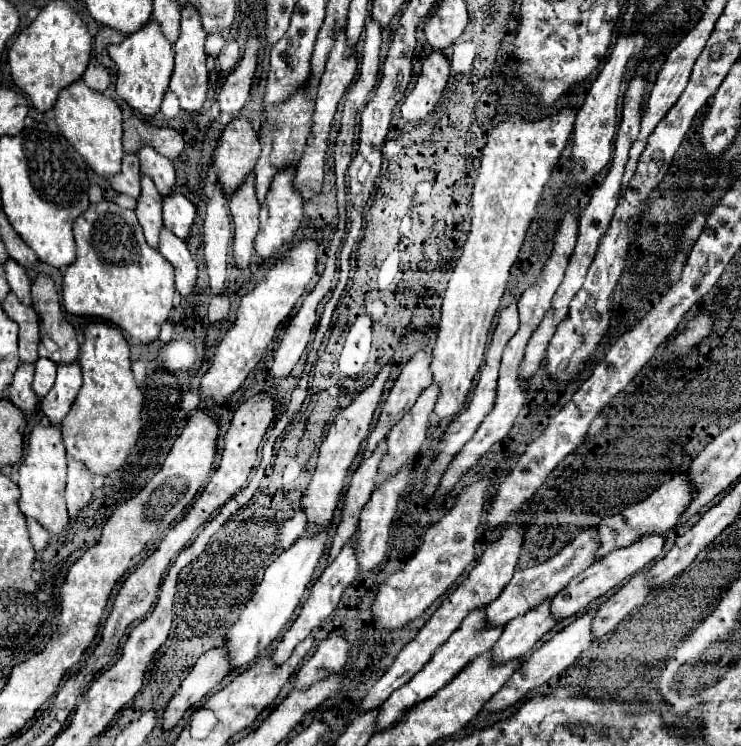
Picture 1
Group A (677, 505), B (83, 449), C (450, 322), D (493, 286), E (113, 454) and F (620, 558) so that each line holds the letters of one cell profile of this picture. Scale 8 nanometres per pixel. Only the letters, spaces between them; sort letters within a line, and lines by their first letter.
A
B E
C D
F

